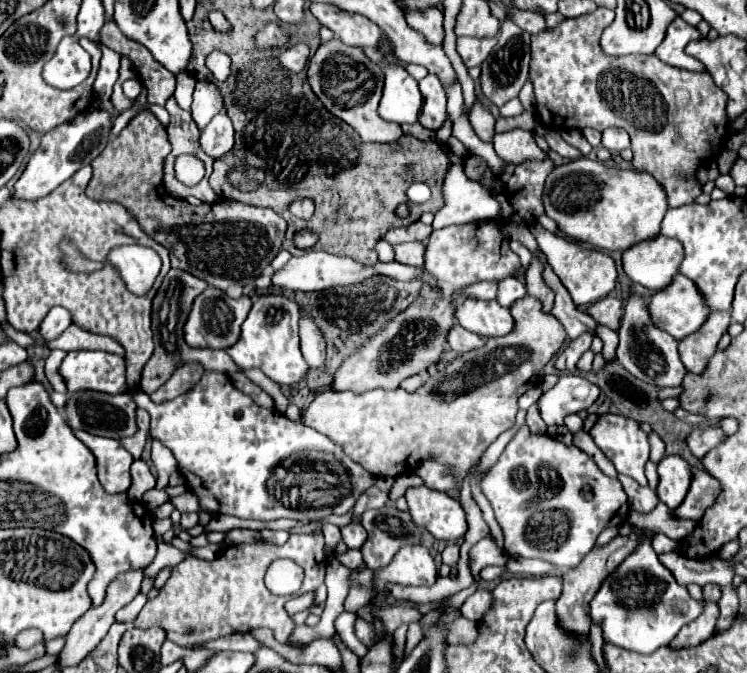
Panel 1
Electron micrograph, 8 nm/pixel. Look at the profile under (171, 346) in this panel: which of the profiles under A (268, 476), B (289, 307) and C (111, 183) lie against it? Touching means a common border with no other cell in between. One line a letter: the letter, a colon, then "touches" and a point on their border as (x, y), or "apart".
A: touches (219, 373)
B: touches (233, 360)
C: touches (192, 274)

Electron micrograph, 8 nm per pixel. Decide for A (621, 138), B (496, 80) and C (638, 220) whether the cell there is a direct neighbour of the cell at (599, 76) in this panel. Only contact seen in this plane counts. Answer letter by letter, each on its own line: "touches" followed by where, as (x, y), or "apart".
A: touches (623, 129)
B: touches (530, 56)
C: touches (656, 180)

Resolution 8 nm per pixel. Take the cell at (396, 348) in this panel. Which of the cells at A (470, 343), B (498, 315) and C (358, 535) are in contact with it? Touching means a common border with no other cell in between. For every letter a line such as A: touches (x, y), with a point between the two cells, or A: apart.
A: touches (447, 335)
B: touches (455, 314)
C: apart

